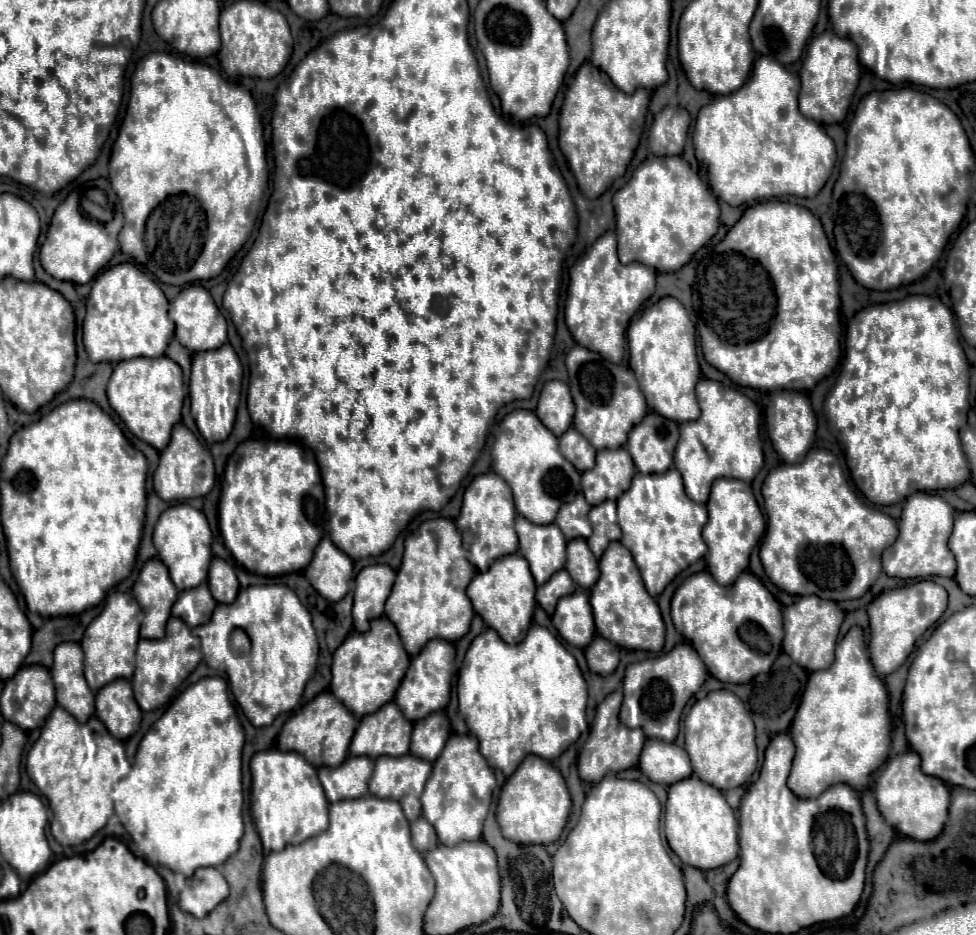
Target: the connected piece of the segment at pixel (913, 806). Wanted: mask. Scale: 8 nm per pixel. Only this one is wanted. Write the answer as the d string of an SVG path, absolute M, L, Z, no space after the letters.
M910 750L906 754L898 754L892 760L888 760L876 776L874 790L880 814L900 834L926 842L934 840L942 832L948 820L950 788L940 778L924 776L924 772L920 770L920 756L916 752Z

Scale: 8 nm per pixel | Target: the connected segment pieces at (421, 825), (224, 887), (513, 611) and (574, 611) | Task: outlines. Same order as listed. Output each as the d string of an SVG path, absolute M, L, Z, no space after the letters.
M422 816L412 822L412 844L422 854L438 846L438 838L436 838L436 832L434 832L432 824Z
M198 868L194 876L186 880L184 890L180 892L180 908L196 918L204 918L228 896L228 884L220 870L216 868Z
M510 554L496 560L488 572L476 574L468 586L468 598L472 600L474 610L508 644L518 644L520 640L524 640L532 624L532 614L536 606L534 594L536 594L536 582L532 578L528 562L520 554Z
M584 592L564 596L564 600L560 600L560 604L556 606L552 624L568 644L586 648L596 632L588 596Z

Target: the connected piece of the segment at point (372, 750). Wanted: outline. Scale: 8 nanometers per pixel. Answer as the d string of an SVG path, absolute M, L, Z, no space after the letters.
M388 702L384 708L372 716L364 716L356 730L356 736L350 744L352 756L404 756L408 754L412 734L412 722L404 718L400 708L394 702Z

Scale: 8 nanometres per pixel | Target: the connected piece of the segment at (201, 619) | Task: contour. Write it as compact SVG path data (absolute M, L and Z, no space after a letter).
M200 584L196 588L180 592L176 604L172 606L172 616L182 618L188 626L200 626L210 620L214 612L216 600L212 600L212 594L208 592L208 584Z

